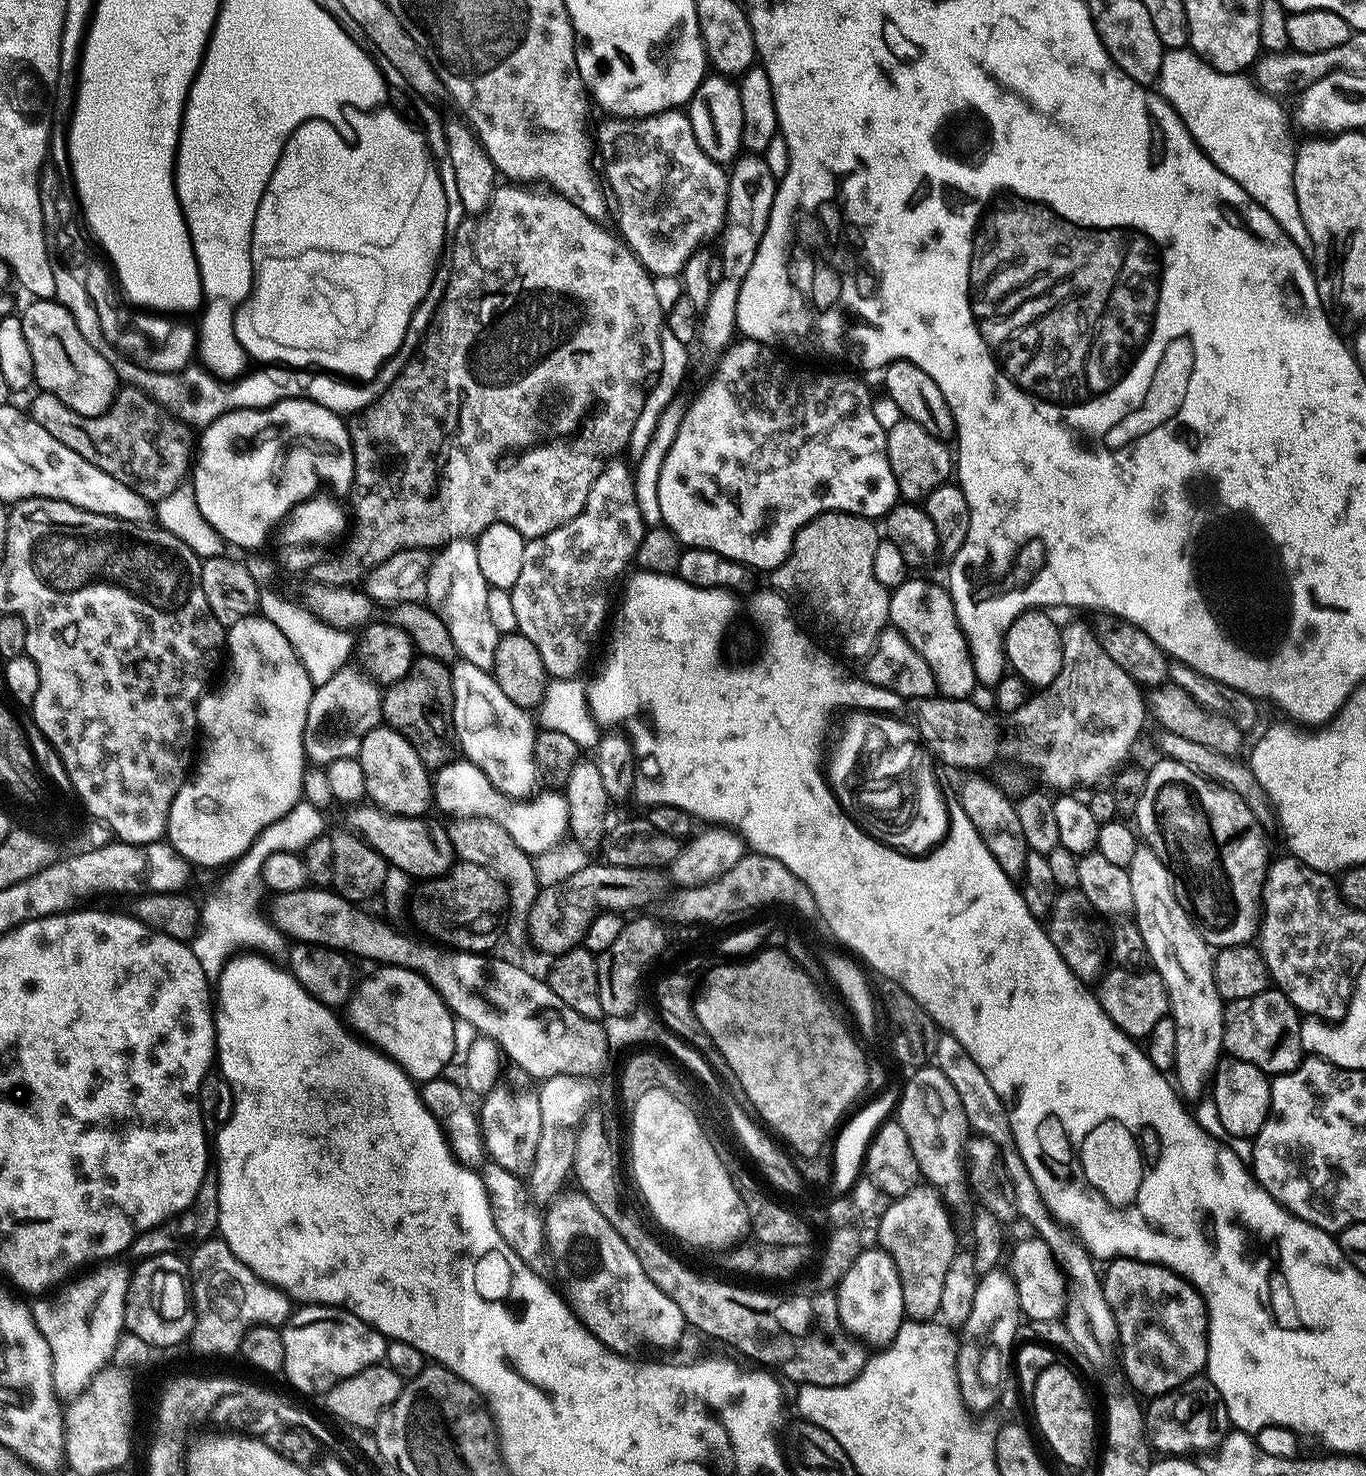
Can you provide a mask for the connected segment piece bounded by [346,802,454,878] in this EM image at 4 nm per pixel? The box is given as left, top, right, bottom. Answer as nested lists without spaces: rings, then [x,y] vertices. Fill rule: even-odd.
[[[371,802],[349,807],[349,829],[355,830],[369,847],[383,856],[389,865],[402,869],[411,878],[435,878],[444,875],[454,864],[454,845],[442,829],[432,828],[418,816],[389,816]]]

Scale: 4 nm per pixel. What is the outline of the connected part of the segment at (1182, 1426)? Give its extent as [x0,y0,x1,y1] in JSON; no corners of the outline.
[1144,1382,1230,1457]

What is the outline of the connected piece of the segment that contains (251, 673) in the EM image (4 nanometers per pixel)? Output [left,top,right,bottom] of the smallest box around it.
[166,614,314,869]

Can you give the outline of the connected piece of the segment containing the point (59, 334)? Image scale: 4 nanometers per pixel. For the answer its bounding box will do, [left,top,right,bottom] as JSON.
[19,299,118,416]

